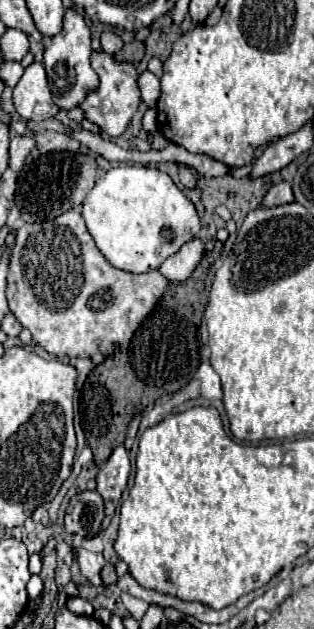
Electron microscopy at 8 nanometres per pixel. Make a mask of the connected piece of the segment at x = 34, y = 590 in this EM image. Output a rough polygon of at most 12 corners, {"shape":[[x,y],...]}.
{"shape":[[31,576],[27,582],[29,600],[37,600],[43,594],[43,580]]}

